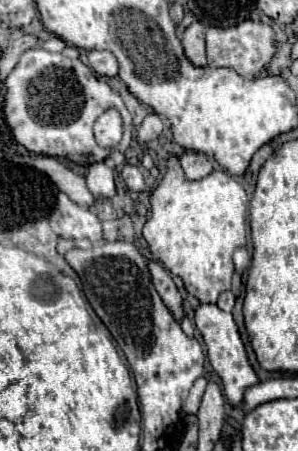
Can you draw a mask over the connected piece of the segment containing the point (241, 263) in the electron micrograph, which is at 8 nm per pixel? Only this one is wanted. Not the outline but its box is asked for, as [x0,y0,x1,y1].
[233,248,251,272]

